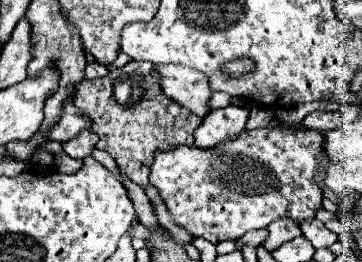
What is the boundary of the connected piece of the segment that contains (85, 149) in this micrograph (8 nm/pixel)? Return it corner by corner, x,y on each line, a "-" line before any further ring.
87,130
87,132
81,132
79,136
75,136
73,140
65,142
63,148
65,148
65,152
67,152
71,158
85,160
85,158
91,156
91,152
95,150
95,146
97,146
97,138
99,138
97,134
93,134
91,130

